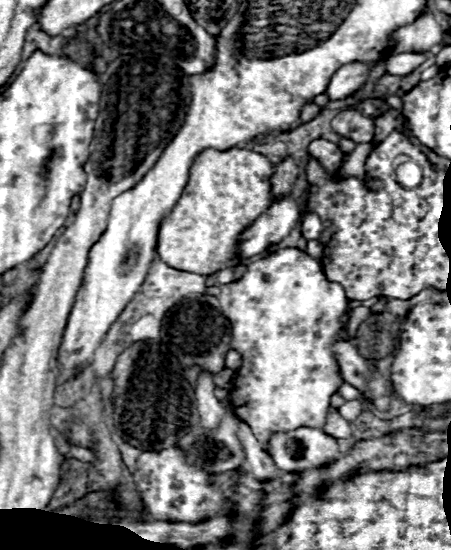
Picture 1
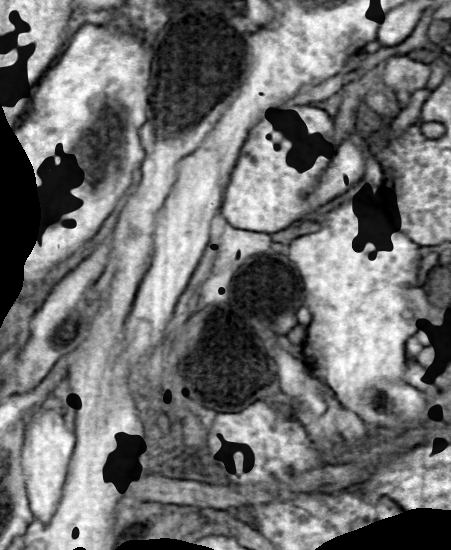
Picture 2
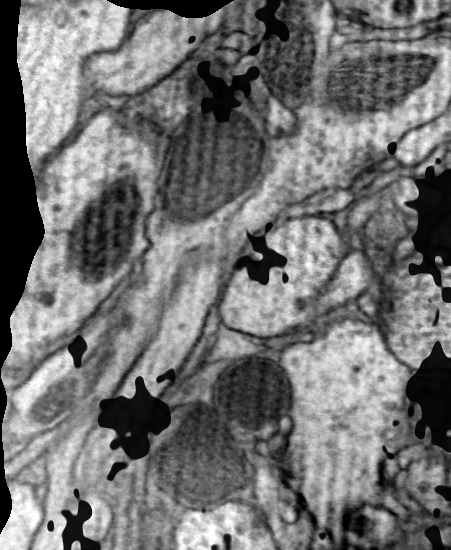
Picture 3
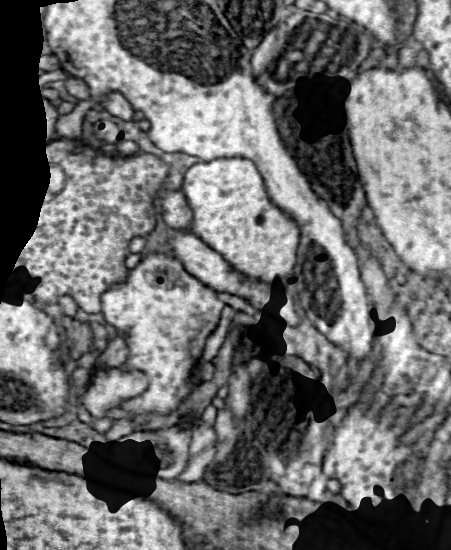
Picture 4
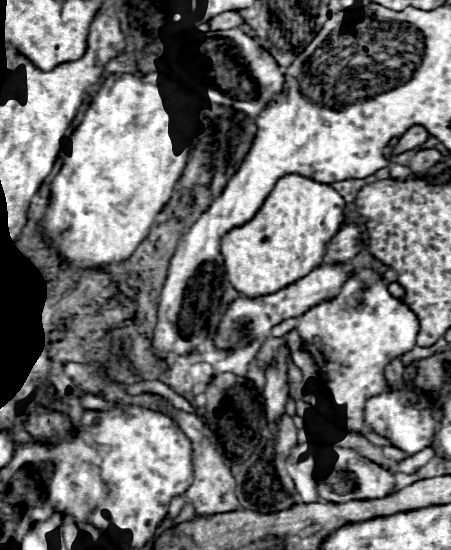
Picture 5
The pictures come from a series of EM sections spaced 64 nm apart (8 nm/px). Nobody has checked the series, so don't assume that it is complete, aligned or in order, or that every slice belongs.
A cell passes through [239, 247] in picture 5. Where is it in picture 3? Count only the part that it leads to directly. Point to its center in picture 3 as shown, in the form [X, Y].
[276, 289]

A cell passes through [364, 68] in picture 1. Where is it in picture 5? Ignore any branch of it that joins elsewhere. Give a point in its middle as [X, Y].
[412, 138]

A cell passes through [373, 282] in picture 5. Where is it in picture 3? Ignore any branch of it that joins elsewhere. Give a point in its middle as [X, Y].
[347, 411]

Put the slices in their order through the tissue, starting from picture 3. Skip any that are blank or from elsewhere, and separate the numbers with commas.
3, 2, 1, 4, 5

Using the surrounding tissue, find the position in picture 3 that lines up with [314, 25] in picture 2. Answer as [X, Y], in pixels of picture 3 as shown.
[333, 137]

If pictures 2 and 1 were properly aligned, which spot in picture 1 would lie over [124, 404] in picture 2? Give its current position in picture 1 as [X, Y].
[45, 435]

